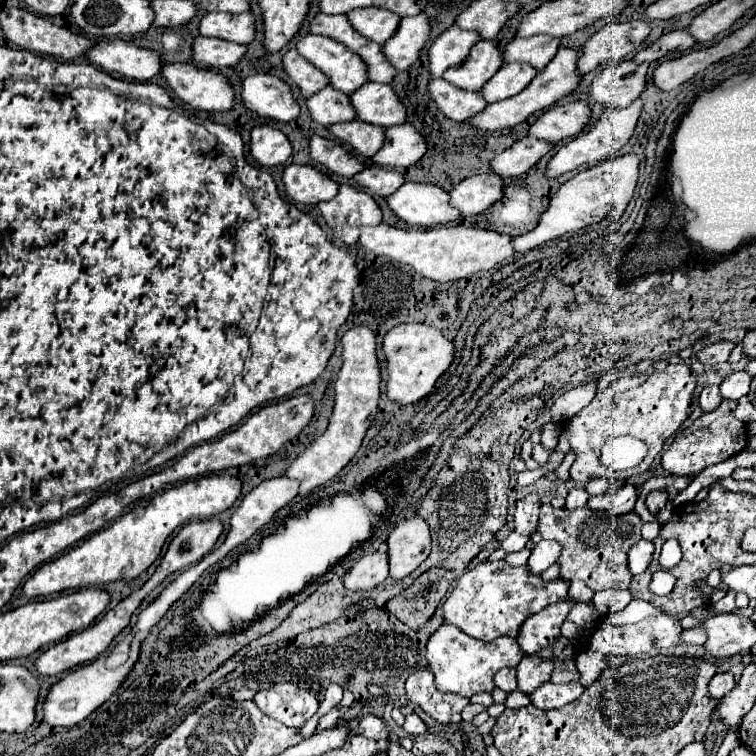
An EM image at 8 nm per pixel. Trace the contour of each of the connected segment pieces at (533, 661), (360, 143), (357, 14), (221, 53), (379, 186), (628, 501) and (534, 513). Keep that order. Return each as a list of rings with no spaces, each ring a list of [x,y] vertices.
[[[524,657],[518,667],[518,691],[524,695],[532,695],[538,685],[550,681],[552,661],[544,661],[540,657]]]
[[[348,121],[332,125],[330,131],[344,143],[348,143],[358,155],[374,157],[376,151],[384,143],[384,127],[364,123],[364,121]]]
[[[378,7],[354,9],[348,13],[348,19],[358,33],[362,33],[364,37],[376,43],[386,43],[396,33],[398,23],[400,23],[398,15],[382,7],[380,9]]]
[[[196,37],[192,49],[196,63],[212,69],[222,69],[222,67],[234,67],[244,57],[248,47],[216,37]]]
[[[366,167],[362,173],[354,175],[354,181],[366,191],[382,197],[390,197],[394,191],[398,191],[398,187],[402,187],[402,183],[406,183],[402,173],[382,167]]]
[[[622,485],[608,493],[590,497],[588,507],[596,509],[596,511],[608,511],[612,515],[626,515],[626,513],[634,511],[634,503],[636,503],[636,487]]]
[[[530,493],[522,497],[516,503],[516,513],[514,513],[514,531],[520,535],[532,535],[538,525],[538,511],[540,511],[540,495]]]

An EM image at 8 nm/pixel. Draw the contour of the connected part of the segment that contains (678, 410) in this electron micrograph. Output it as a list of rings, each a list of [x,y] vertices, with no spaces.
[[[670,363],[664,371],[654,371],[644,383],[624,393],[616,393],[612,387],[598,391],[588,407],[584,407],[570,425],[570,445],[578,453],[574,465],[570,467],[570,477],[574,481],[588,481],[592,477],[608,477],[608,479],[624,479],[630,475],[640,475],[650,469],[654,457],[662,451],[664,441],[674,435],[684,419],[690,415],[692,393],[696,387],[696,375],[686,363]]]

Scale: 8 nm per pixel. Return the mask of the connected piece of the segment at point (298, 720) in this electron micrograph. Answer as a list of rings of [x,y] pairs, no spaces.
[[[280,683],[254,697],[258,709],[288,727],[302,727],[316,711],[318,701],[312,693],[292,683]]]

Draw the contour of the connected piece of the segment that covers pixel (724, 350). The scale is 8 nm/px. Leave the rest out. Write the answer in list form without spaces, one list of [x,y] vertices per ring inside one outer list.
[[[716,341],[716,343],[708,345],[708,347],[704,347],[702,351],[698,351],[696,357],[698,357],[700,363],[718,365],[718,363],[728,361],[728,357],[730,357],[730,353],[732,353],[734,347],[736,347],[736,345],[734,345],[732,341]]]

